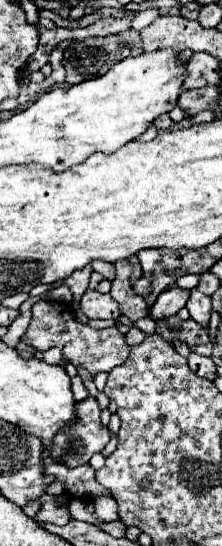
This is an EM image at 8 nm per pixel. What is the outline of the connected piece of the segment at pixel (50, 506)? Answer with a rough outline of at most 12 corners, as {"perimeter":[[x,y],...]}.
{"perimeter":[[44,502],[34,520],[60,524],[70,520],[68,508]]}

